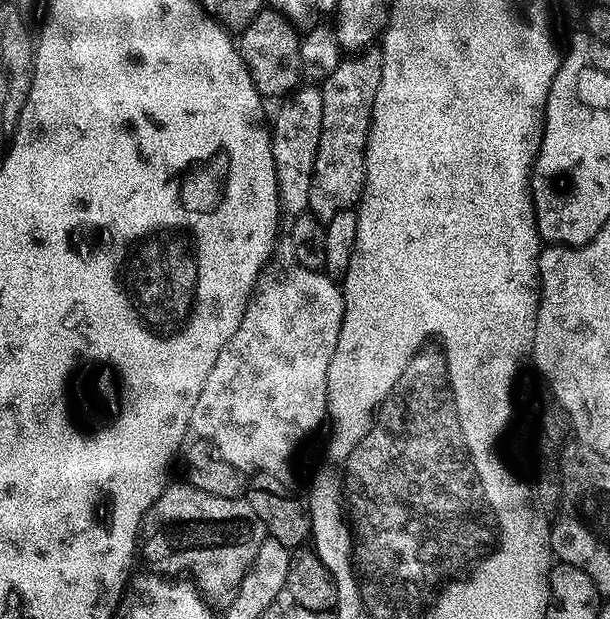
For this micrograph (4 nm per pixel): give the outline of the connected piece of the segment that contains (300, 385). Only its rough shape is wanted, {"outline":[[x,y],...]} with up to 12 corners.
{"outline":[[257,276],[190,426],[289,480],[327,418],[342,289]]}

